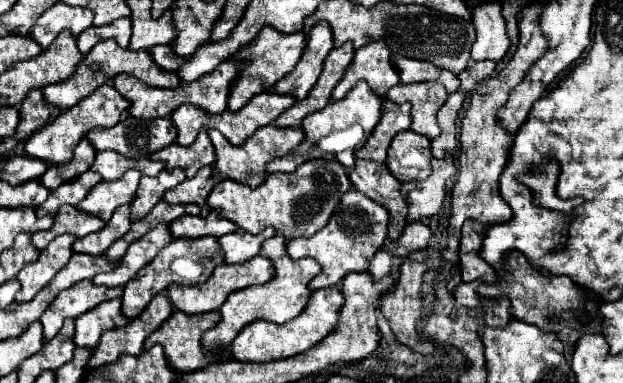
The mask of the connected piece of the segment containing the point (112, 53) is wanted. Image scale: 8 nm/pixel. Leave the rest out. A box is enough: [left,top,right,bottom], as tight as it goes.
[42,40,180,110]

